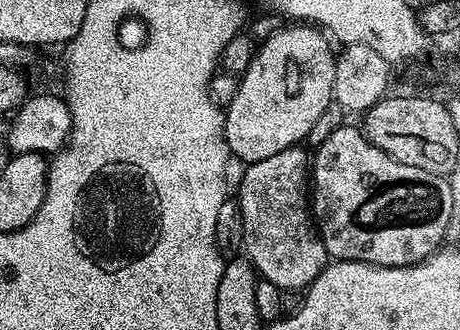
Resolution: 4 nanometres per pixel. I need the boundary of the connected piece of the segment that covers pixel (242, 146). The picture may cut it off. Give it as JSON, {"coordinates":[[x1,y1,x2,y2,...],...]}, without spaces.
{"coordinates":[[285,24,258,45,256,56,251,60,247,72,240,75,235,96,224,111,225,139,234,159,242,158,245,164,267,160,267,156,276,156,287,148,302,145,306,141,304,138,320,124,329,106,334,105,337,59,328,41,330,39,316,25]]}

